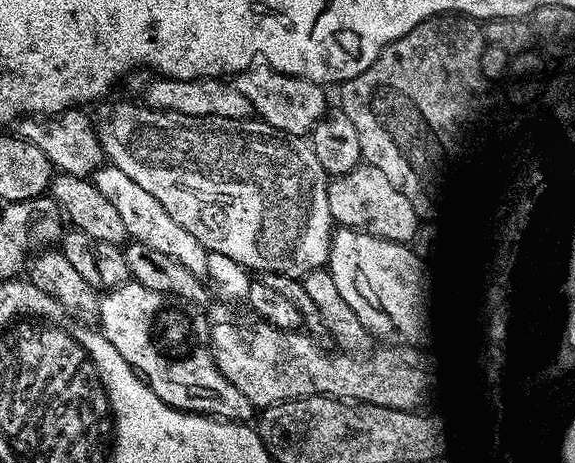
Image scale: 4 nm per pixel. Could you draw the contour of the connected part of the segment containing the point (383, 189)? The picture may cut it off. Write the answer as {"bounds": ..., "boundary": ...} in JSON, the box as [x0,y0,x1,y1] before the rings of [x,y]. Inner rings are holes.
{"bounds":[325,163,417,242],"boundary":[[[360,163],[359,167],[349,170],[343,176],[334,177],[330,183],[331,185],[326,185],[325,188],[327,215],[334,223],[336,220],[336,225],[353,228],[357,232],[368,232],[370,236],[376,236],[382,240],[407,242],[414,237],[417,227],[415,207],[409,202],[409,198],[405,198],[405,194],[401,194],[401,190],[397,190],[397,186],[393,186],[393,182],[389,182],[376,168]]]}

